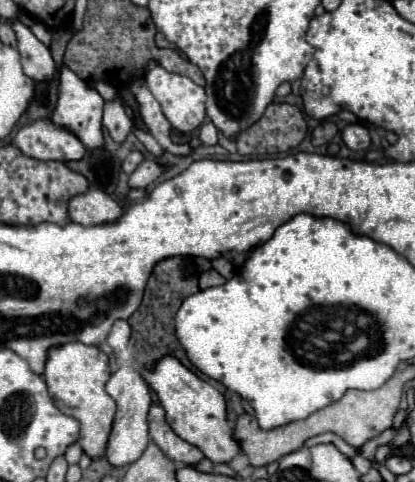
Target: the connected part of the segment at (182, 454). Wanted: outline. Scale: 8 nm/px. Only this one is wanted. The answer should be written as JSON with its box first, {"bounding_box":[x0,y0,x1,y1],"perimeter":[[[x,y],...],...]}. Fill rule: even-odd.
{"bounding_box":[149,406,203,466],"perimeter":[[[151,406],[149,410],[149,434],[151,434],[151,440],[161,448],[161,452],[175,462],[193,466],[203,458],[203,452],[199,448],[181,440],[171,430],[171,426],[165,420],[165,410],[161,406]]]}

